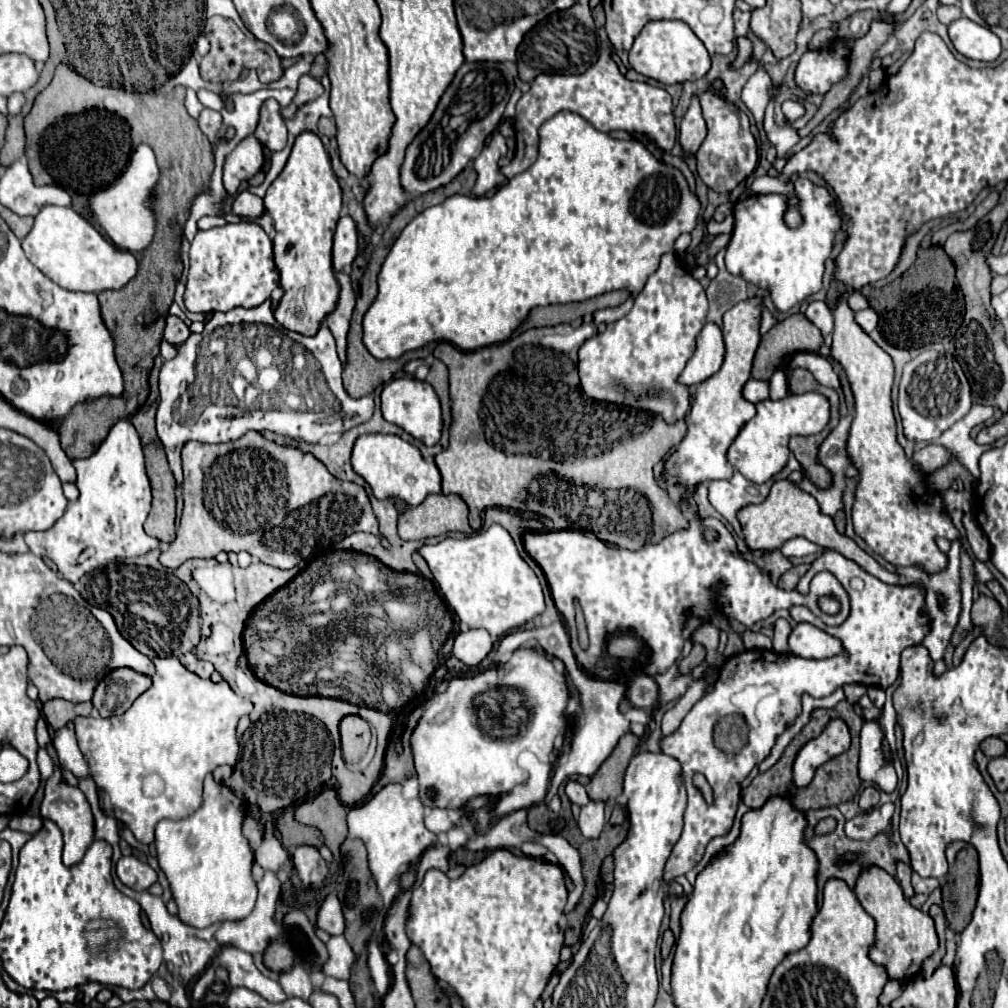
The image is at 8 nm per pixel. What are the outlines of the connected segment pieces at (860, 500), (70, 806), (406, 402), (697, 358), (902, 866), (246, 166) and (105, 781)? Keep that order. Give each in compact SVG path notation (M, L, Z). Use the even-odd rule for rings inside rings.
M849 291L841 293L833 309L835 327L831 357L843 365L855 395L855 419L847 441L851 461L861 473L861 481L855 491L853 527L855 533L889 563L921 563L929 573L933 573L943 569L947 563L947 557L935 545L935 537L953 541L959 537L959 531L945 513L939 493L929 489L895 439L895 417L891 407L893 361L855 321L855 311L847 303L849 297Z
M55 767L53 775L45 781L45 795L41 801L41 817L47 817L53 823L57 823L57 827L63 833L63 843L65 843L63 845L63 863L65 865L79 863L79 859L83 859L87 847L93 841L93 817L91 817L85 795L77 787L63 781L61 767Z
M403 377L387 383L381 393L381 413L389 423L399 425L409 435L421 439L425 445L435 445L441 437L441 407L439 399L435 397L435 389L427 381Z
M705 323L697 337L697 347L693 357L687 361L679 381L685 385L701 383L705 381L705 373L715 373L719 371L723 363L723 337L721 329L715 327L715 323Z
M897 861L897 881L901 883L901 889L905 893L905 897L913 897L913 887L911 887L911 867L903 861Z
M247 135L225 157L225 165L223 165L225 191L229 195L237 195L241 183L249 181L253 175L257 175L261 171L263 163L265 163L265 155L263 155L261 143L253 135Z
M163 657L153 659L155 673L153 685L141 693L135 703L123 713L113 717L77 717L79 749L89 765L89 773L97 785L99 807L105 815L125 823L137 841L149 845L155 839L155 825L161 819L187 819L203 803L203 779L219 765L235 765L239 743L237 743L237 721L251 713L253 703L239 697L227 681L213 683L191 673L179 659Z

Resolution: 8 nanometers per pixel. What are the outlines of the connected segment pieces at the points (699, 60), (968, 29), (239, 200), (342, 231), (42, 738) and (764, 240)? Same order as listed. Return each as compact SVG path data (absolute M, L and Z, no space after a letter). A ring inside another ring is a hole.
M651 21L647 23L641 33L635 37L635 43L629 51L629 65L659 83L665 85L675 85L675 83L685 83L685 81L697 81L701 79L709 67L709 53L703 47L703 43L697 39L697 35L689 29L687 23L683 21Z
M959 17L949 25L949 37L953 47L969 59L995 61L1001 53L999 37L967 17Z
M241 191L233 201L233 213L239 217L257 219L265 213L265 203L263 203L263 199L251 195L249 191Z
M343 215L337 223L335 241L333 241L333 267L335 271L343 271L345 267L353 265L357 257L357 231L355 223L349 215Z
M42 717L37 721L36 738L38 745L43 748L46 748L46 746L51 742L47 722Z
M799 177L799 179L795 179L795 191L801 199L801 213L803 213L803 225L799 229L789 229L783 223L783 211L785 211L783 195L747 197L745 201L739 201L735 205L735 227L733 227L733 235L727 245L727 255L725 255L725 265L727 265L729 273L741 275L743 279L759 285L761 289L769 289L775 307L781 311L791 309L793 305L801 303L805 297L809 297L821 289L825 259L829 257L831 247L833 247L833 237L835 237L837 229L841 227L841 219L837 217L837 211L831 205L833 199L825 187L817 187L809 179Z

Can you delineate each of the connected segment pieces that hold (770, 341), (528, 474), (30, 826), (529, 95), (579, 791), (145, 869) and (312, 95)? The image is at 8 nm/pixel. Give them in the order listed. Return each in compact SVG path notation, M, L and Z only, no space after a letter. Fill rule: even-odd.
M789 315L761 337L751 375L755 379L767 381L773 371L783 367L791 355L795 355L797 351L815 353L821 343L823 337L819 335L819 329L805 315Z
M587 323L567 335L557 335L551 331L553 327L527 329L517 337L505 341L503 345L499 343L483 347L473 353L459 351L451 343L439 343L435 347L433 355L447 363L451 381L449 449L441 451L435 457L443 479L443 493L457 493L463 497L471 511L469 525L475 531L481 527L481 513L487 507L533 511L537 515L553 519L555 529L589 531L601 537L601 541L629 551L639 551L645 545L657 545L659 541L663 541L663 537L687 529L689 521L681 513L679 505L671 501L669 493L659 487L653 477L655 463L659 463L669 453L669 449L677 447L683 441L687 433L685 421L667 425L655 413L641 409L637 411L633 407L629 407L627 413L625 407L593 401L583 395L577 375L577 349L585 339L597 333L597 327L593 323Z
M17 815L9 821L9 827L11 829L17 829L17 831L25 831L25 833L35 833L41 829L41 823L43 819L41 817L31 817L31 815Z
M603 51L599 61L579 75L539 75L531 83L531 89L517 101L515 115L515 139L517 139L517 157L507 167L501 167L501 173L511 179L527 171L539 151L539 127L557 115L559 111L571 111L589 121L597 131L641 131L657 141L665 151L671 151L677 129L671 117L671 97L665 89L653 87L649 83L637 83L621 75L617 63L609 57L609 51Z
M567 781L565 793L567 793L567 797L569 797L573 803L577 803L577 805L589 803L589 797L587 797L587 791L585 791L585 787L583 787L581 783L577 783L577 781Z
M133 855L121 857L117 861L117 877L121 879L123 885L135 891L145 891L157 881L157 873L147 863L141 863Z
M303 75L299 79L299 87L297 87L297 95L295 95L293 103L295 105L303 105L307 101L317 99L321 93L323 93L323 85L317 79L313 79L311 75Z

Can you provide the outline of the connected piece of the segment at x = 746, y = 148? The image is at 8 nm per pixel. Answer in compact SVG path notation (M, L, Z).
M703 91L699 95L699 101L703 107L703 117L707 121L707 137L701 143L699 151L695 153L697 173L709 189L713 189L717 193L729 193L755 171L757 157L759 157L757 141L751 133L747 113L741 113L739 107L725 101L723 97L719 97L713 91Z

